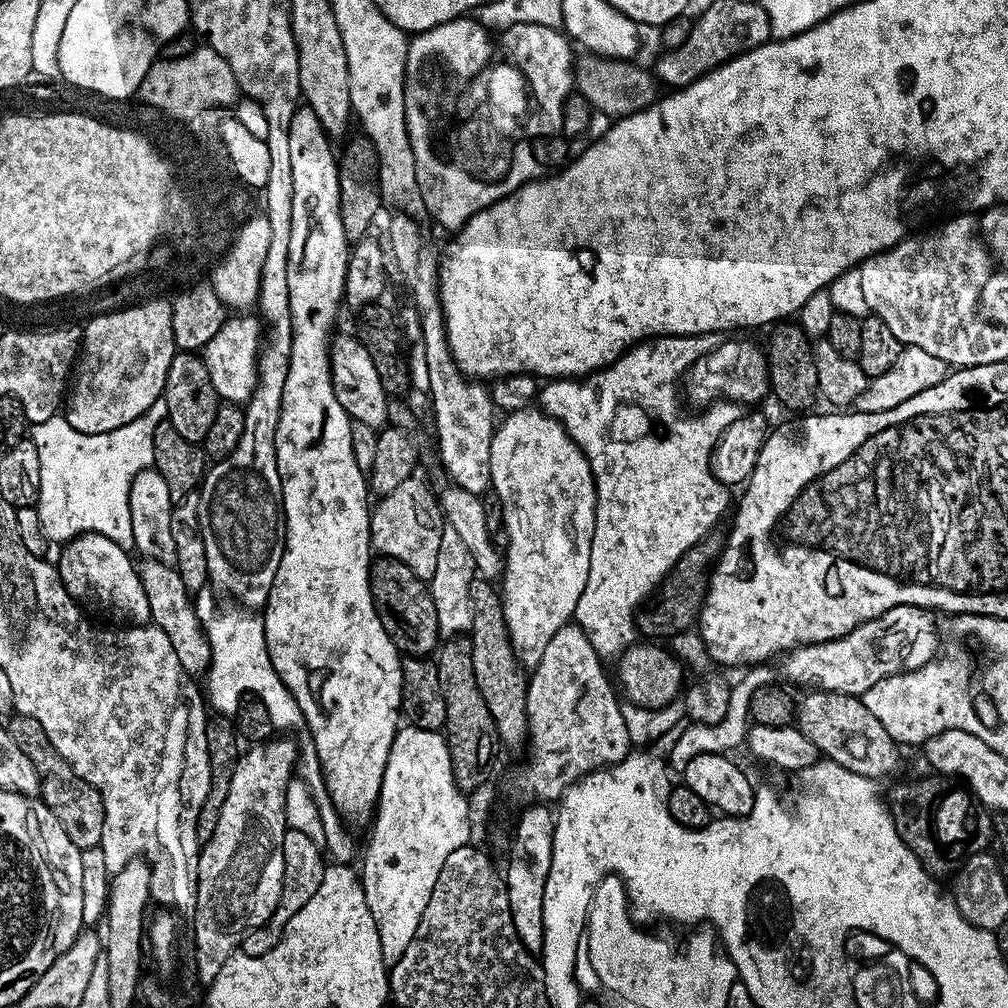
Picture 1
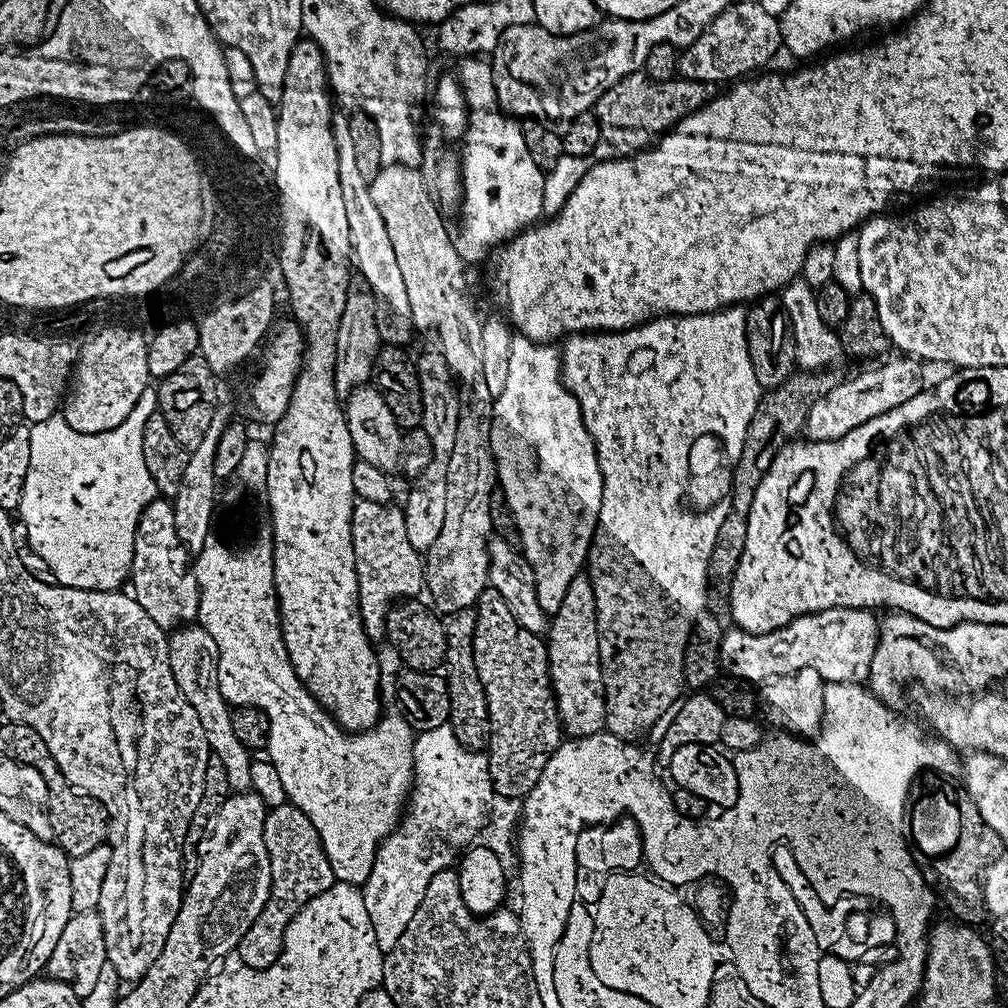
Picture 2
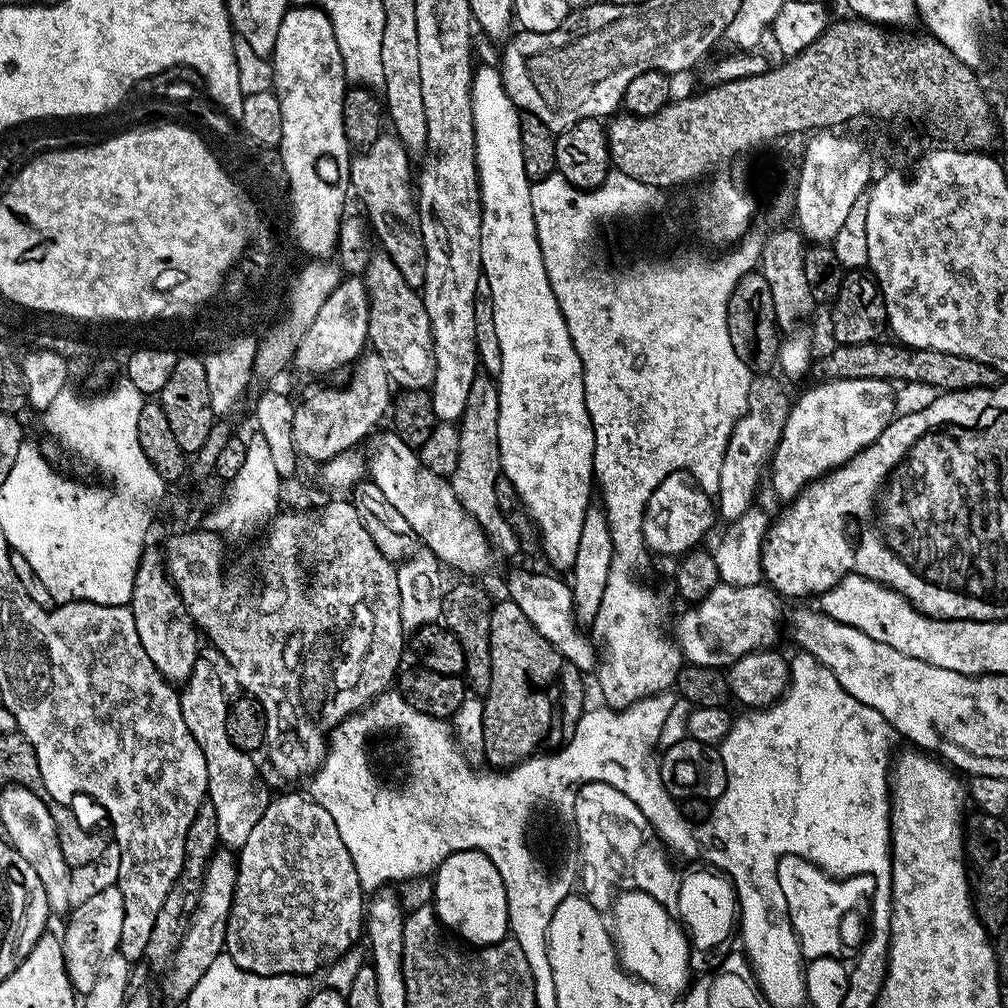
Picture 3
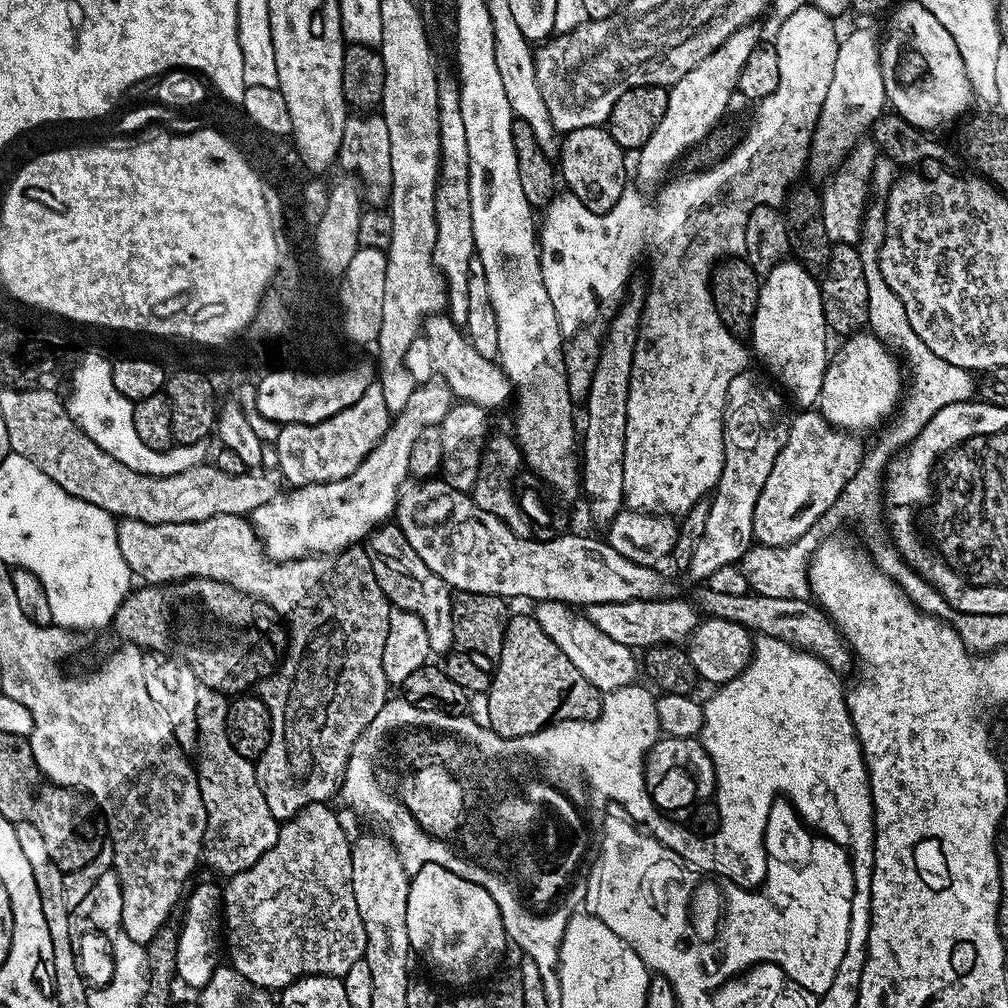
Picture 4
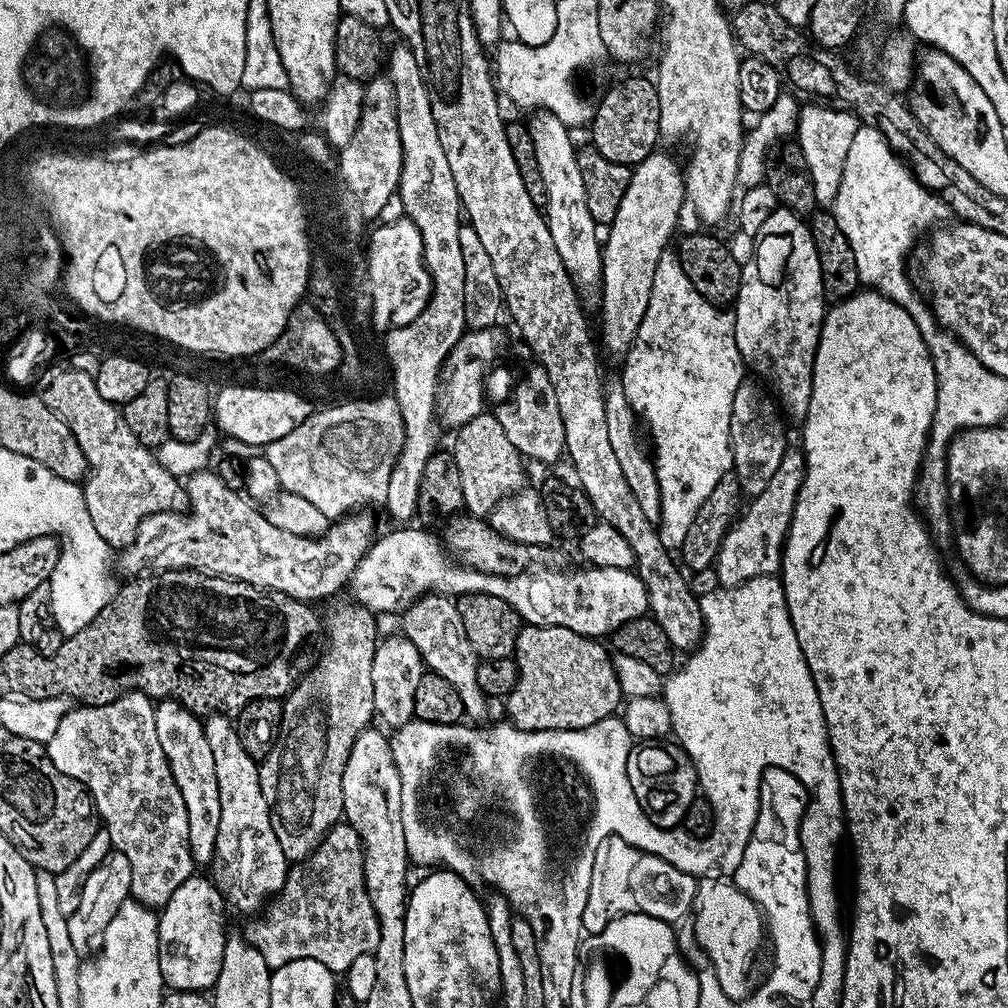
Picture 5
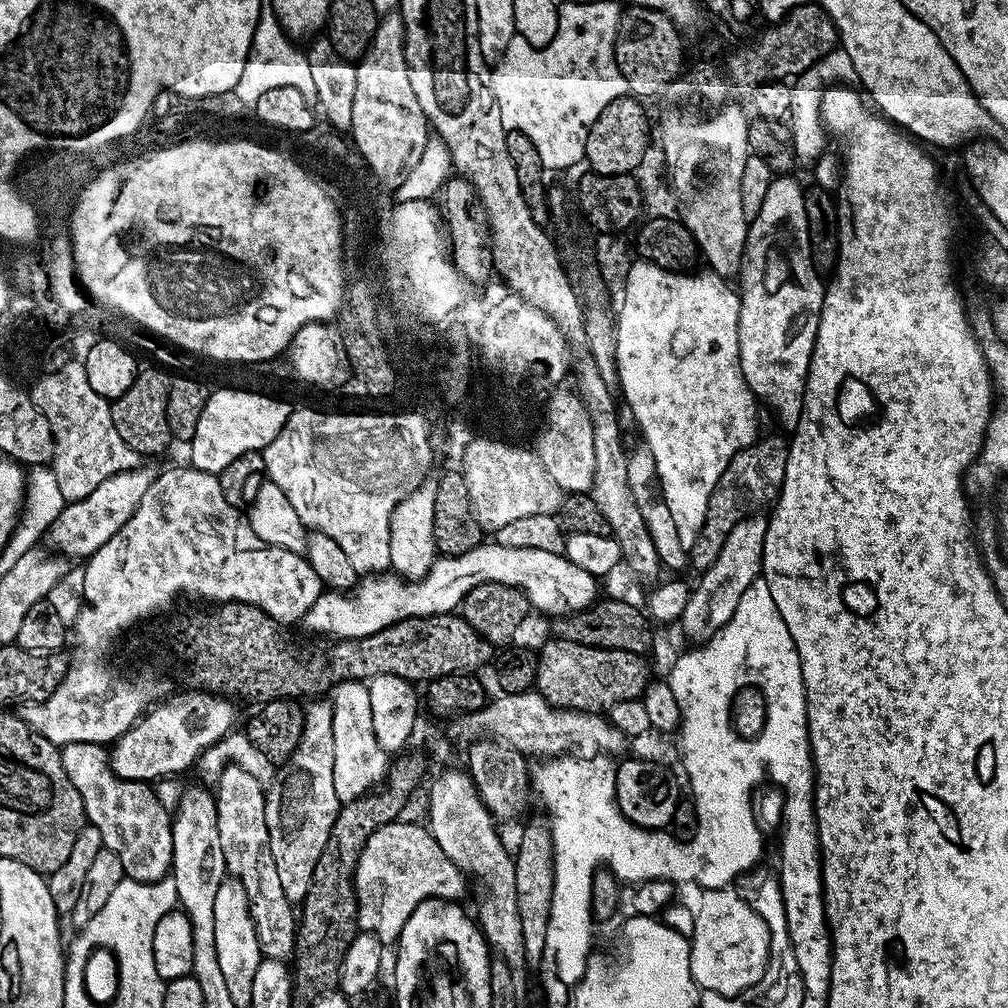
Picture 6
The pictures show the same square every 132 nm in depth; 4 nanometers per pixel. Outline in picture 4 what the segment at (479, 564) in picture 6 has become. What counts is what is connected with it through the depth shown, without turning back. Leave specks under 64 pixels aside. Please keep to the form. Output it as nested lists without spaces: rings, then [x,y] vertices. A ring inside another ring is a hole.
[[[664,598],[589,604],[586,615],[591,624],[598,626],[598,630],[602,630],[610,638],[614,638],[614,642],[622,642],[622,646],[633,650],[647,650],[655,644],[683,645],[698,623],[695,615],[682,610],[679,604],[668,604]]]

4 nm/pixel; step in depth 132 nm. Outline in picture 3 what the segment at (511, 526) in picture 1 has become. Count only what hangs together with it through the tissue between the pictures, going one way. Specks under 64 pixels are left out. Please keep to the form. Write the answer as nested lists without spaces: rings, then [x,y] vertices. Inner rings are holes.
[[[477,67],[472,73],[472,117],[474,118],[474,134],[476,135],[476,176],[480,179],[480,205],[484,207],[482,214],[482,250],[480,251],[480,271],[486,278],[486,282],[490,282],[490,294],[494,302],[494,334],[498,334],[498,350],[502,350],[502,370],[498,373],[498,387],[500,390],[500,405],[498,406],[498,446],[500,447],[500,470],[503,479],[509,480],[514,486],[514,490],[518,490],[520,500],[524,504],[528,515],[531,516],[532,521],[536,523],[536,529],[540,531],[540,542],[542,545],[543,555],[548,555],[548,560],[556,568],[564,568],[564,570],[571,569],[574,558],[578,554],[578,542],[582,538],[582,522],[586,518],[586,510],[593,503],[594,500],[594,473],[592,467],[594,466],[594,454],[596,453],[596,439],[594,438],[594,430],[590,422],[590,414],[586,410],[586,402],[584,401],[584,367],[578,358],[578,354],[572,345],[570,338],[570,330],[566,326],[566,318],[562,318],[562,310],[558,306],[558,298],[554,298],[554,292],[551,290],[550,280],[547,278],[546,267],[543,266],[542,250],[539,249],[538,234],[535,233],[534,213],[531,210],[530,192],[533,181],[529,180],[526,170],[524,169],[524,159],[522,158],[522,138],[520,137],[520,112],[517,109],[515,102],[512,101],[511,96],[508,95],[508,89],[504,87],[504,77],[499,71],[496,72],[492,68]]]

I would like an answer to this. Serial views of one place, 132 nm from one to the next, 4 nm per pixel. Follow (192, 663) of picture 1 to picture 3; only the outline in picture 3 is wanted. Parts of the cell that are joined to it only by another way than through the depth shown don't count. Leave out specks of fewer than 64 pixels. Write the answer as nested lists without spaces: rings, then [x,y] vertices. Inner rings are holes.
[[[204,658],[197,659],[192,673],[183,681],[178,695],[186,730],[194,734],[194,742],[198,742],[198,746],[202,748],[202,758],[206,758],[206,800],[214,806],[220,844],[228,850],[239,850],[246,838],[250,838],[250,830],[254,830],[258,818],[262,818],[270,793],[256,769],[255,762],[252,761],[255,759],[249,753],[238,750],[238,746],[234,746],[234,742],[230,742],[226,734],[230,700],[229,697],[224,697],[224,688],[220,685],[220,676],[216,673],[215,666]]]

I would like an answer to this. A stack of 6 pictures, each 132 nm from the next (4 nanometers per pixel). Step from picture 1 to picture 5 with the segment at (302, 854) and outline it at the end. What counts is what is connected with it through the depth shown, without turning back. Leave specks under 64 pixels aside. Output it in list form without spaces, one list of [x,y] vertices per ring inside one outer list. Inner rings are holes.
[[[341,822],[325,832],[319,846],[306,860],[293,863],[289,867],[283,889],[267,905],[267,912],[268,920],[249,919],[252,921],[245,926],[242,936],[252,943],[254,950],[258,950],[262,958],[266,958],[271,969],[281,968],[302,958],[314,958],[314,962],[322,962],[322,966],[326,966],[331,972],[344,974],[359,957],[375,953],[380,927],[364,885],[364,843],[360,841],[355,830],[346,822]]]

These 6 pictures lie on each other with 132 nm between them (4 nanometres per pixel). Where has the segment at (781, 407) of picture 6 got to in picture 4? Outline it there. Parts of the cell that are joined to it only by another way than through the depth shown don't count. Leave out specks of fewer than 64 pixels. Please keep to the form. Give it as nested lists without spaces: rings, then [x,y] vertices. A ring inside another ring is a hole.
[[[792,258],[780,261],[761,281],[750,346],[755,357],[757,354],[767,370],[780,380],[779,385],[788,390],[799,409],[808,410],[819,403],[830,359],[828,339],[819,281],[799,261]]]

